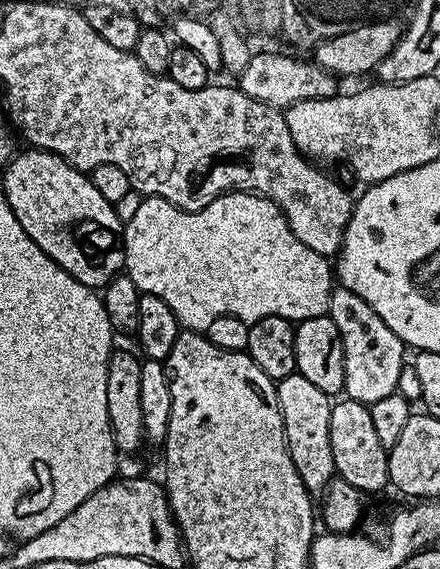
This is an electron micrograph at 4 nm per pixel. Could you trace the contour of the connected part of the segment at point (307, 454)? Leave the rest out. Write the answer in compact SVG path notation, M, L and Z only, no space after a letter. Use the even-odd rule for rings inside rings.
M298 372L276 382L276 387L291 463L295 463L295 471L299 471L299 479L303 479L303 487L308 493L324 494L337 472L335 459L331 455L331 411L334 402L330 394L319 391L315 383L303 379L303 375Z

